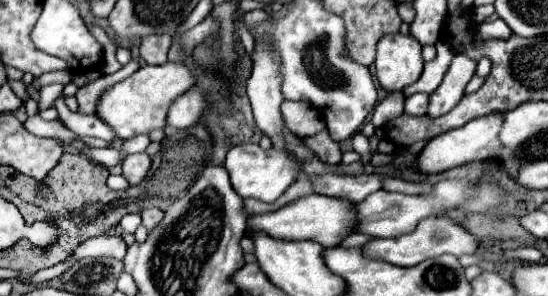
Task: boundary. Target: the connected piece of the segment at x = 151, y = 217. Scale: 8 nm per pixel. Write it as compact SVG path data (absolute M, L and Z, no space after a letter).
M144 208L144 210L140 210L140 214L142 214L142 224L152 230L162 220L164 212L158 208Z

